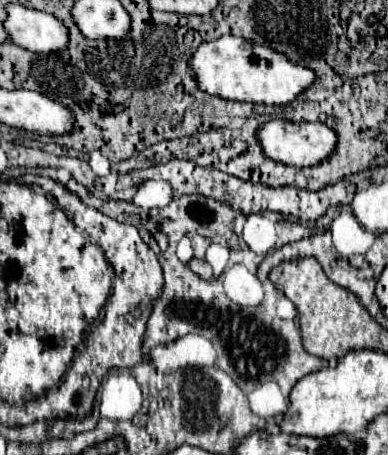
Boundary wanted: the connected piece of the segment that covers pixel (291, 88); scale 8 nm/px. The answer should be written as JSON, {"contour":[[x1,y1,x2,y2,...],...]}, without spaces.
{"contour":[[225,35,215,41,199,45,199,49,195,49,195,53,191,55,189,65,199,89,203,89,209,95,217,95,221,99,233,99,245,103,285,105,313,83,311,69,291,63,285,55,273,49,253,45,233,35]]}

